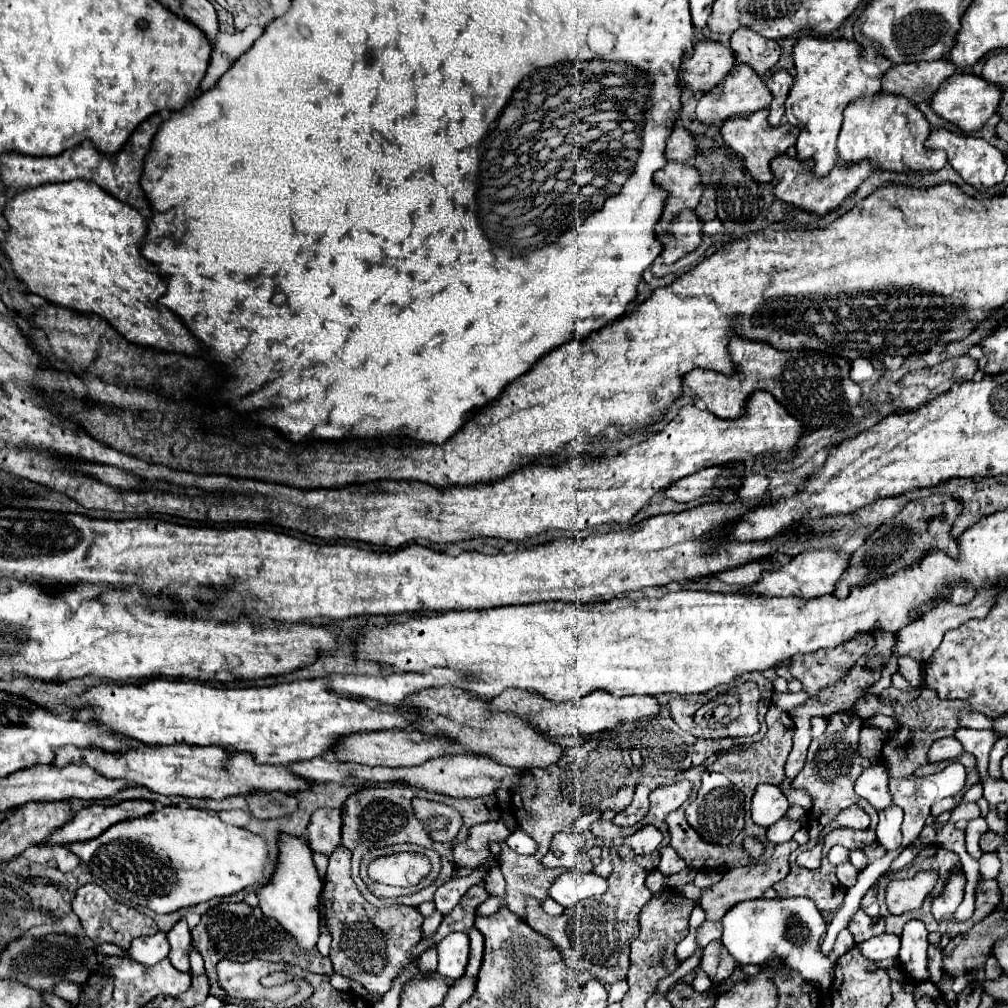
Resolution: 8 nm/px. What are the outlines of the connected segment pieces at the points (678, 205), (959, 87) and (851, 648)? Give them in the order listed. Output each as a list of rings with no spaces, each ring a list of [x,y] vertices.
[[[670,161],[664,169],[660,169],[654,179],[668,187],[668,199],[664,206],[661,221],[671,222],[686,209],[694,210],[700,202],[704,191],[700,171],[688,163]]]
[[[954,73],[950,79],[946,79],[946,83],[936,91],[934,99],[932,99],[932,109],[942,115],[946,121],[958,125],[962,131],[970,133],[970,131],[978,131],[980,127],[984,127],[984,123],[998,113],[1002,101],[1002,87],[996,87],[994,83],[988,83],[986,79],[978,77],[978,75],[970,75],[970,73]]]
[[[858,635],[858,639],[852,639],[842,647],[830,651],[814,651],[810,655],[798,655],[798,659],[790,659],[788,667],[792,675],[804,683],[804,691],[814,697],[818,689],[842,679],[850,671],[850,667],[872,647],[872,635]]]

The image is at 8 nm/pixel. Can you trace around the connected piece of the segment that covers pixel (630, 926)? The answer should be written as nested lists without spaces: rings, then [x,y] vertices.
[[[644,825],[629,837],[615,838],[610,846],[614,871],[610,875],[608,891],[594,899],[586,899],[586,903],[578,903],[572,909],[564,909],[560,917],[544,913],[542,907],[528,899],[528,925],[540,935],[548,937],[570,967],[596,975],[600,983],[616,983],[626,979],[630,969],[630,941],[634,935],[638,935],[638,911],[652,893],[644,885],[646,871],[636,861],[622,861],[617,848],[627,844],[636,855],[646,855],[652,853],[662,840],[663,833],[654,825]]]

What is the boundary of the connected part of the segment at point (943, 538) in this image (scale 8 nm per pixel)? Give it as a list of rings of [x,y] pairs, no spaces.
[[[928,495],[928,497],[920,497],[920,499],[914,499],[910,501],[896,517],[894,521],[888,525],[888,527],[880,527],[876,533],[872,533],[866,543],[852,553],[852,559],[850,559],[850,567],[844,571],[844,577],[838,581],[838,587],[836,587],[836,595],[848,595],[848,589],[850,585],[862,585],[862,583],[868,583],[870,579],[880,579],[882,575],[890,575],[890,571],[898,571],[898,567],[904,567],[906,563],[914,563],[914,559],[918,559],[918,555],[922,555],[922,551],[926,551],[926,547],[942,547],[948,555],[956,555],[952,553],[952,537],[950,537],[950,529],[952,529],[952,523],[958,515],[958,501],[956,499],[950,499],[948,495]]]

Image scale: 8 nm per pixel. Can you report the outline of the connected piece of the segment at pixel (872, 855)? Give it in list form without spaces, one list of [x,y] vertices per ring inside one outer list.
[[[874,841],[874,843],[866,845],[866,847],[862,847],[862,851],[866,853],[868,863],[874,863],[876,859],[880,859],[880,857],[884,857],[884,855],[886,855],[886,849],[884,849],[884,847],[882,847],[878,841]]]

